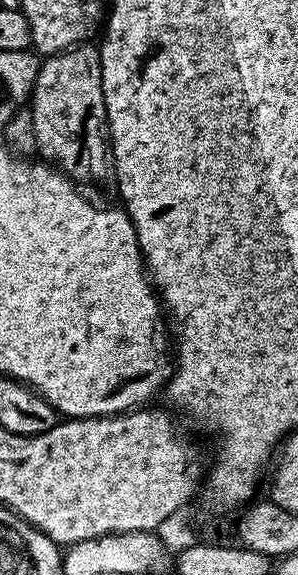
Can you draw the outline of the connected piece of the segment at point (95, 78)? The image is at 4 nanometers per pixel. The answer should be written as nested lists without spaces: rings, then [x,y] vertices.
[[[80,45],[60,55],[46,56],[39,65],[29,110],[33,117],[35,149],[46,162],[79,185],[101,178],[106,171],[108,174],[107,106],[98,46]]]

